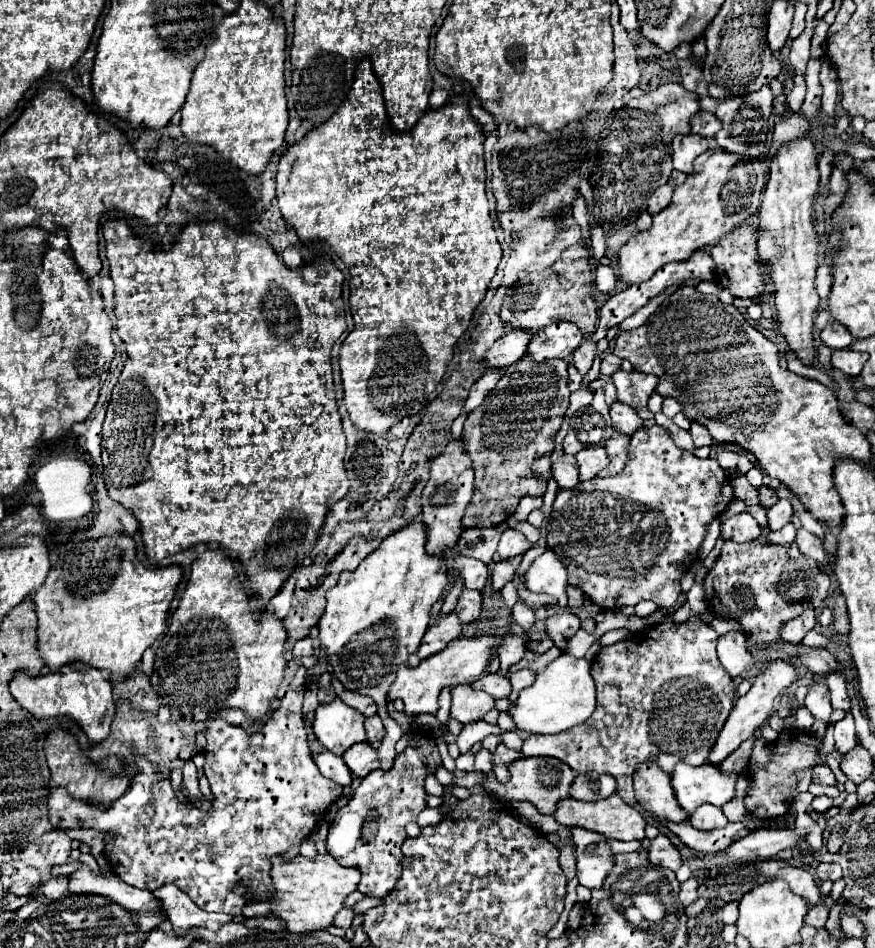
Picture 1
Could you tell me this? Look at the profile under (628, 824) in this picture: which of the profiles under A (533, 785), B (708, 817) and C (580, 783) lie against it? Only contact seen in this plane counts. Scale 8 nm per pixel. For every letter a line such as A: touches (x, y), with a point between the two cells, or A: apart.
A: touches (558, 802)
B: apart
C: touches (591, 801)

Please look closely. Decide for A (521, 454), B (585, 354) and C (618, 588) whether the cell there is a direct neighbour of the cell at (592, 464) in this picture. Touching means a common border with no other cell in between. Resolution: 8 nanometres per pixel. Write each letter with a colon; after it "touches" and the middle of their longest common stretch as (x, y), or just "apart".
A: apart
B: apart
C: touches (588, 479)

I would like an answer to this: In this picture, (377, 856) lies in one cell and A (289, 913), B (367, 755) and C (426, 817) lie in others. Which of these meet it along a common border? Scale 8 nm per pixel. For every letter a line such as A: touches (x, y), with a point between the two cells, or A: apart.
A: touches (346, 866)
B: touches (370, 771)
C: touches (420, 812)

